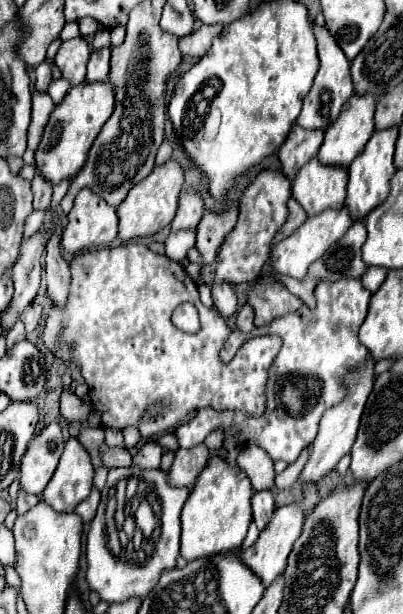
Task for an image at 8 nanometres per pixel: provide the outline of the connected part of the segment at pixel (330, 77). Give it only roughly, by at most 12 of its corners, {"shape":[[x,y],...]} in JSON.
{"shape":[[313,26],[319,70],[297,124],[329,128],[353,94],[349,62]]}

